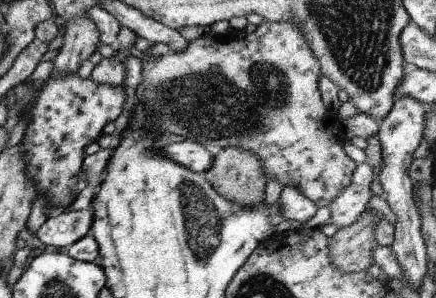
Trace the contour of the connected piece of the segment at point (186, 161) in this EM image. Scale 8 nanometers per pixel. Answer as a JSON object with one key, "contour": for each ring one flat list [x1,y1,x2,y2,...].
{"contour":[[188,139,160,147,160,152,168,160,196,173,208,170,212,166,212,160,214,160,214,155,208,152,202,144,191,142]]}

